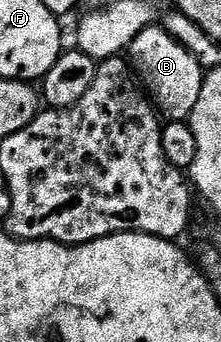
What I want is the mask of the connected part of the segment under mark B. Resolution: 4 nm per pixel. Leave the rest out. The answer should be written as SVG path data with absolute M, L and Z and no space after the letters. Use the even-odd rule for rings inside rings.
M152 24L142 30L127 49L132 73L149 94L154 107L166 120L184 123L188 121L199 102L205 70L198 60L176 37L163 26Z

